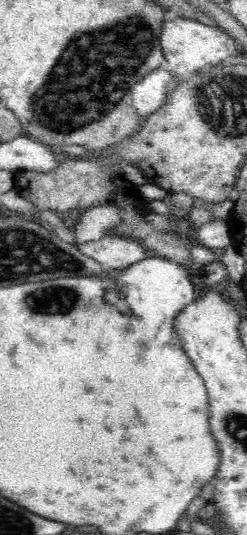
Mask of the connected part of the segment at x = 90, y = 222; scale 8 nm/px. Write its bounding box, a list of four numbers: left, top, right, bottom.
[72,205,121,243]

